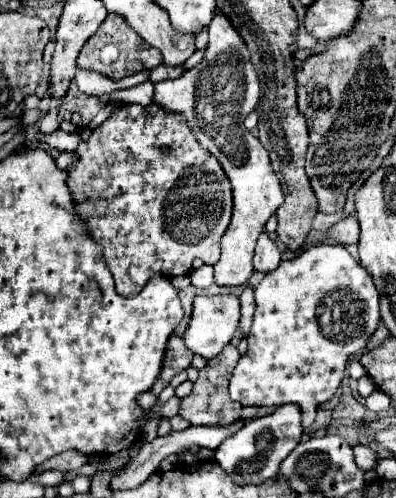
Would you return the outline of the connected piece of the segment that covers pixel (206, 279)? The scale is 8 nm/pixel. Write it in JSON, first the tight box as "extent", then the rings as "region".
{"extent":[189,266,213,288],"region":[[[201,266],[201,268],[193,270],[189,276],[191,276],[191,284],[197,288],[207,288],[213,284],[213,268],[211,266]]]}

